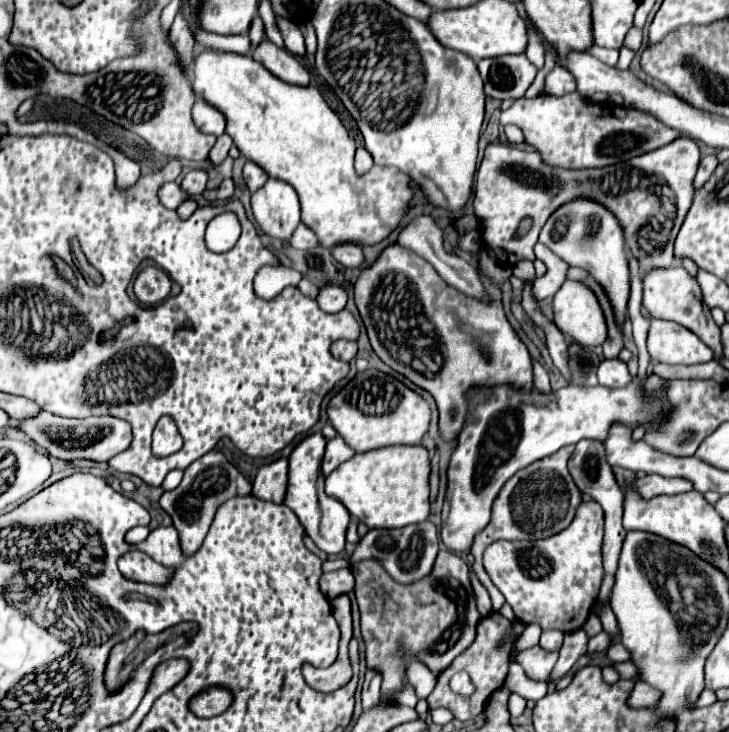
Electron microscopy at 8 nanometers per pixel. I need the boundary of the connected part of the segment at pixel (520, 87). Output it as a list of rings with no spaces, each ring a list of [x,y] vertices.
[[[525,53],[481,59],[477,65],[485,81],[485,95],[501,101],[523,97],[537,75],[537,67]]]

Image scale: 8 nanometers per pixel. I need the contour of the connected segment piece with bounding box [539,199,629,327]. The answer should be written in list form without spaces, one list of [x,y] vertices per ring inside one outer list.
[[[575,199],[549,217],[541,229],[539,241],[547,245],[555,255],[559,255],[565,263],[585,269],[603,287],[613,307],[615,321],[621,327],[627,317],[629,301],[629,257],[623,247],[623,229],[619,227],[619,221],[615,221],[613,213],[595,201]]]

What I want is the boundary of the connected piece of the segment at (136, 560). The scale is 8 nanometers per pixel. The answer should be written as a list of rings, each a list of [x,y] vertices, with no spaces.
[[[127,551],[119,559],[119,569],[123,577],[151,585],[167,585],[175,573],[173,569],[159,569],[159,573],[155,573],[155,561],[139,551]]]

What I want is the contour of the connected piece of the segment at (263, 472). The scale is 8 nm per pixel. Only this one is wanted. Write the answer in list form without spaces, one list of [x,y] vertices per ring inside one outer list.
[[[279,457],[267,465],[261,465],[253,481],[253,495],[261,501],[283,503],[287,489],[287,459]]]

